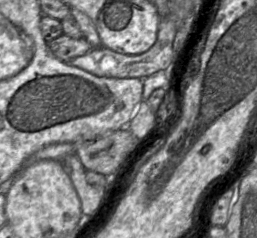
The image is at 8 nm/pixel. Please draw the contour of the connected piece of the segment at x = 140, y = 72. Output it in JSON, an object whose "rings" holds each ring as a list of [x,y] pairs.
{"rings":[[[160,17],[160,23],[158,27],[158,33],[157,33],[157,39],[153,46],[149,48],[146,52],[142,54],[137,55],[127,55],[122,54],[116,51],[113,51],[111,49],[108,49],[103,46],[92,48],[88,53],[82,56],[78,56],[70,60],[68,63],[72,66],[84,69],[96,76],[100,77],[112,77],[112,78],[139,78],[139,79],[145,79],[146,77],[166,69],[173,63],[173,43],[174,39],[176,37],[176,25],[174,21],[171,18],[161,18]]]}

